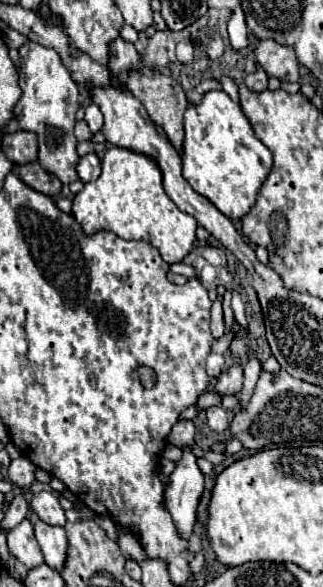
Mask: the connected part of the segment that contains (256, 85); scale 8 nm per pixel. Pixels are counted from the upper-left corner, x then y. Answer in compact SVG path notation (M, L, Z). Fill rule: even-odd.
M258 69L256 73L248 75L248 77L244 79L244 83L246 83L246 87L248 87L250 91L260 93L260 91L266 91L266 89L268 89L268 75L264 73L264 69Z

